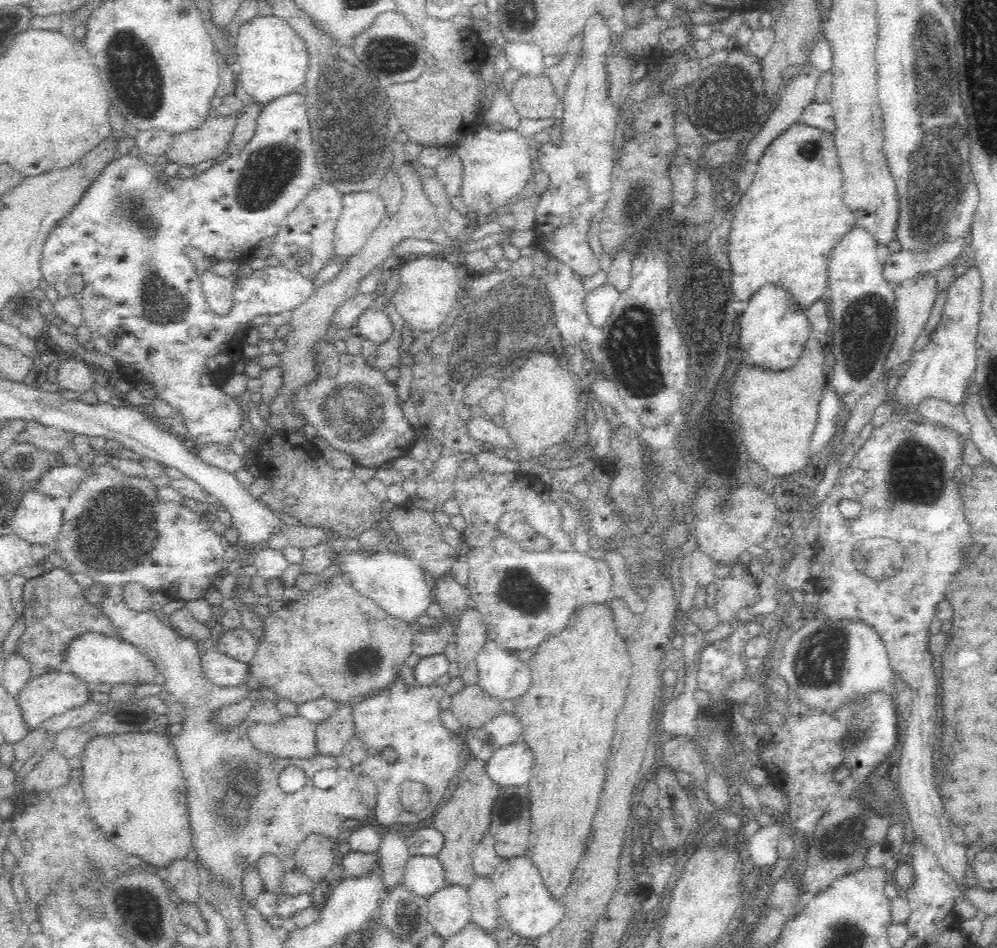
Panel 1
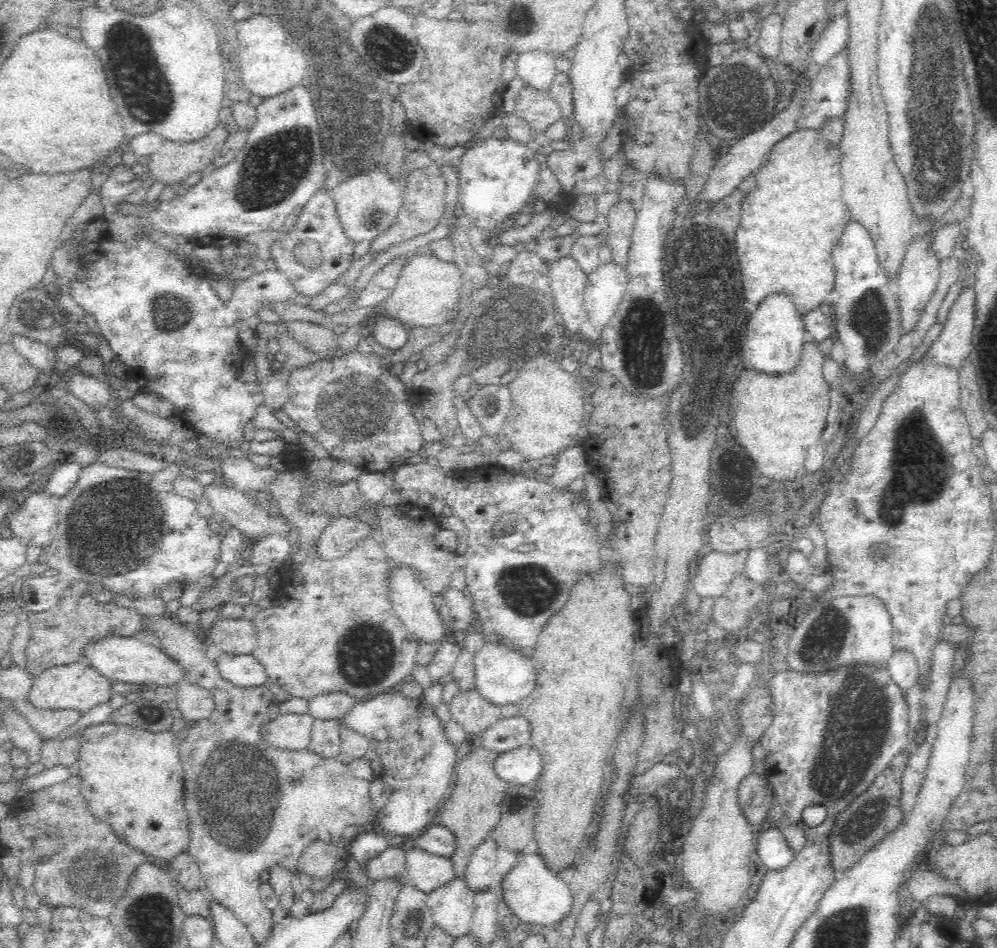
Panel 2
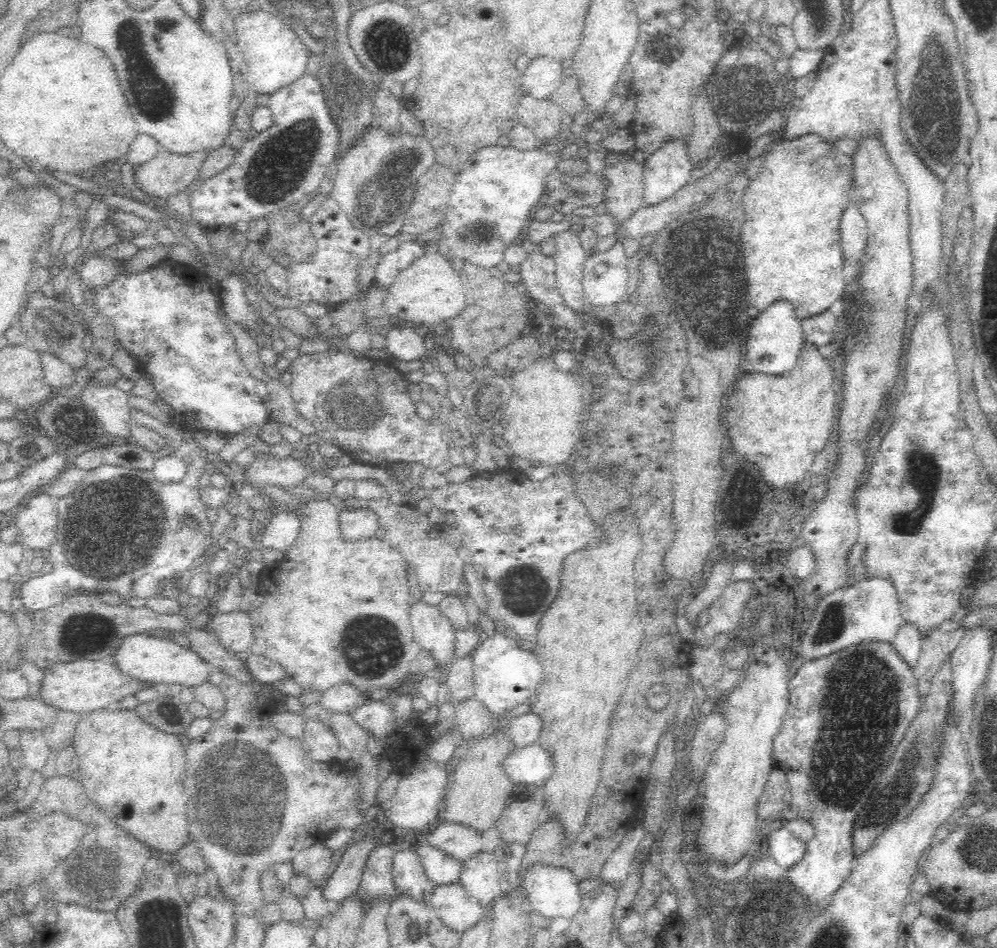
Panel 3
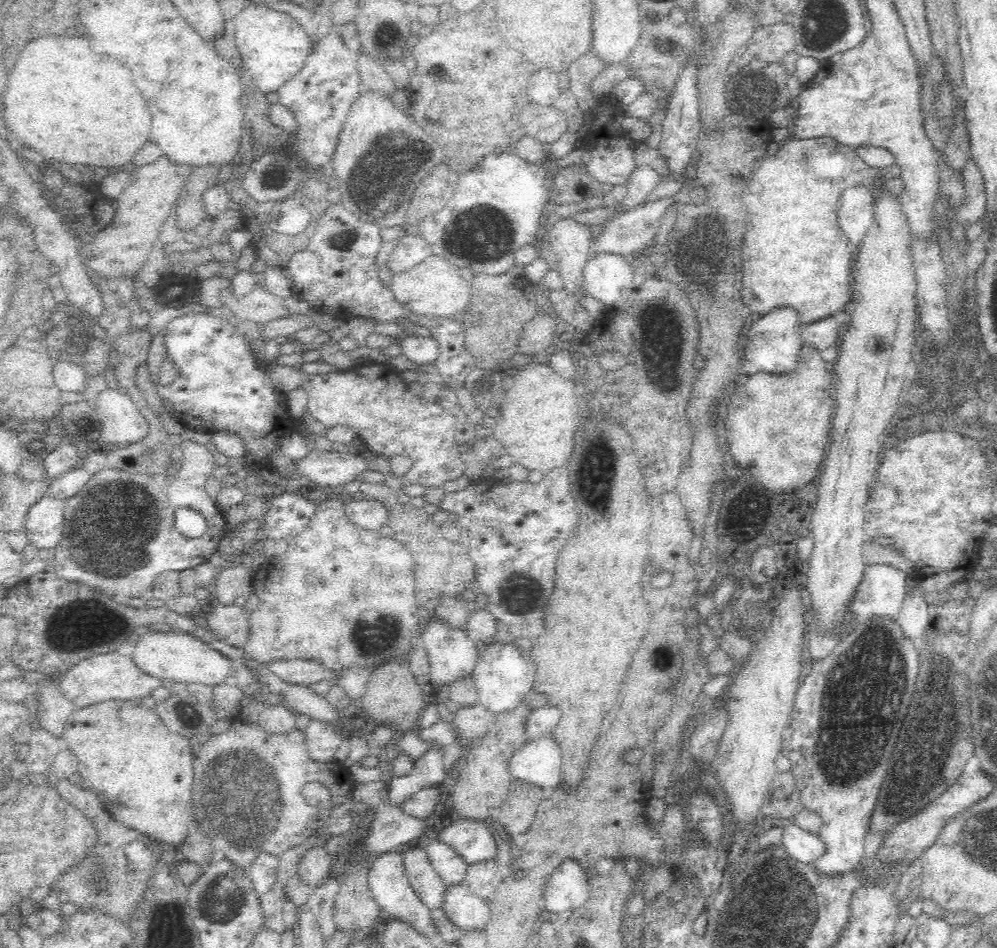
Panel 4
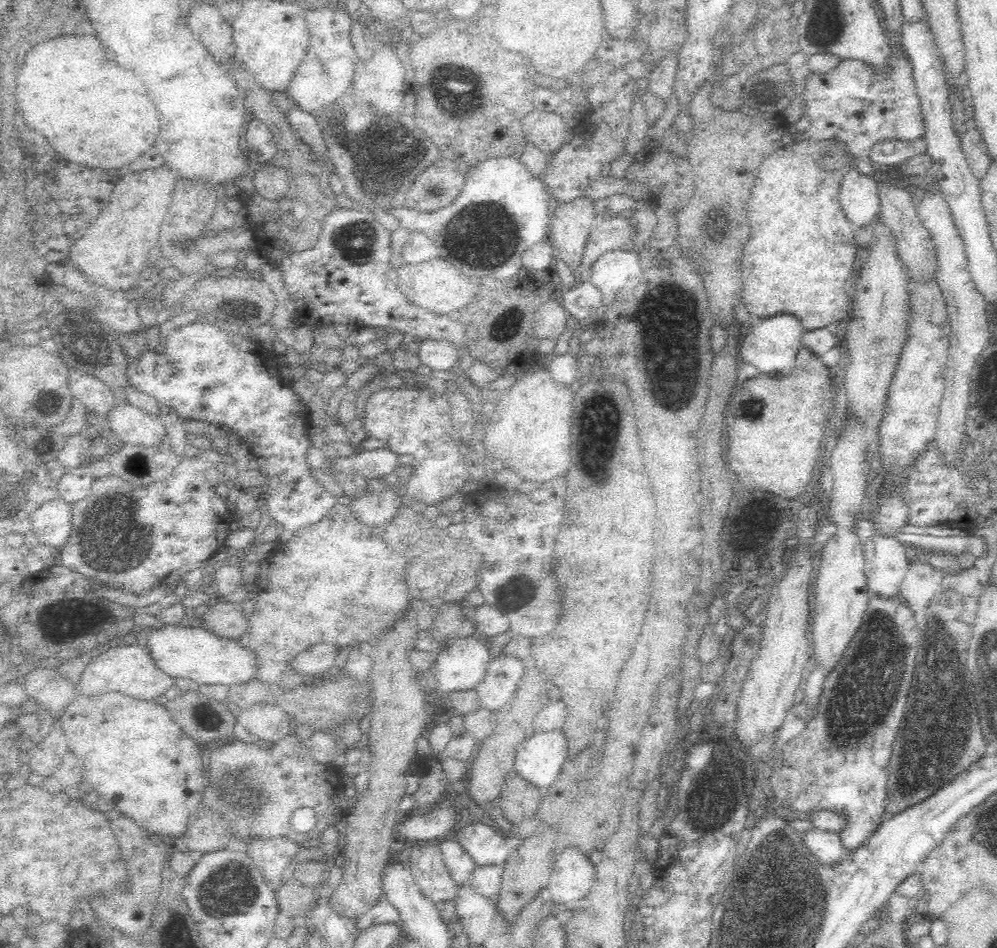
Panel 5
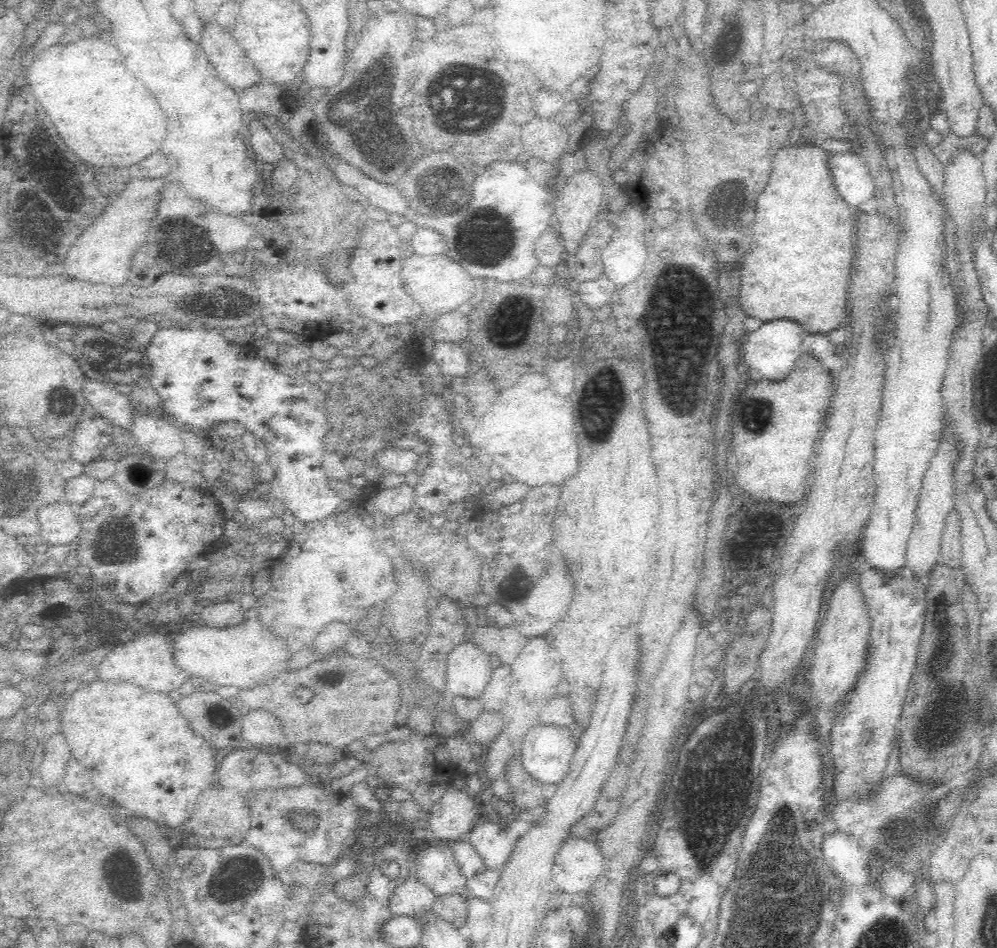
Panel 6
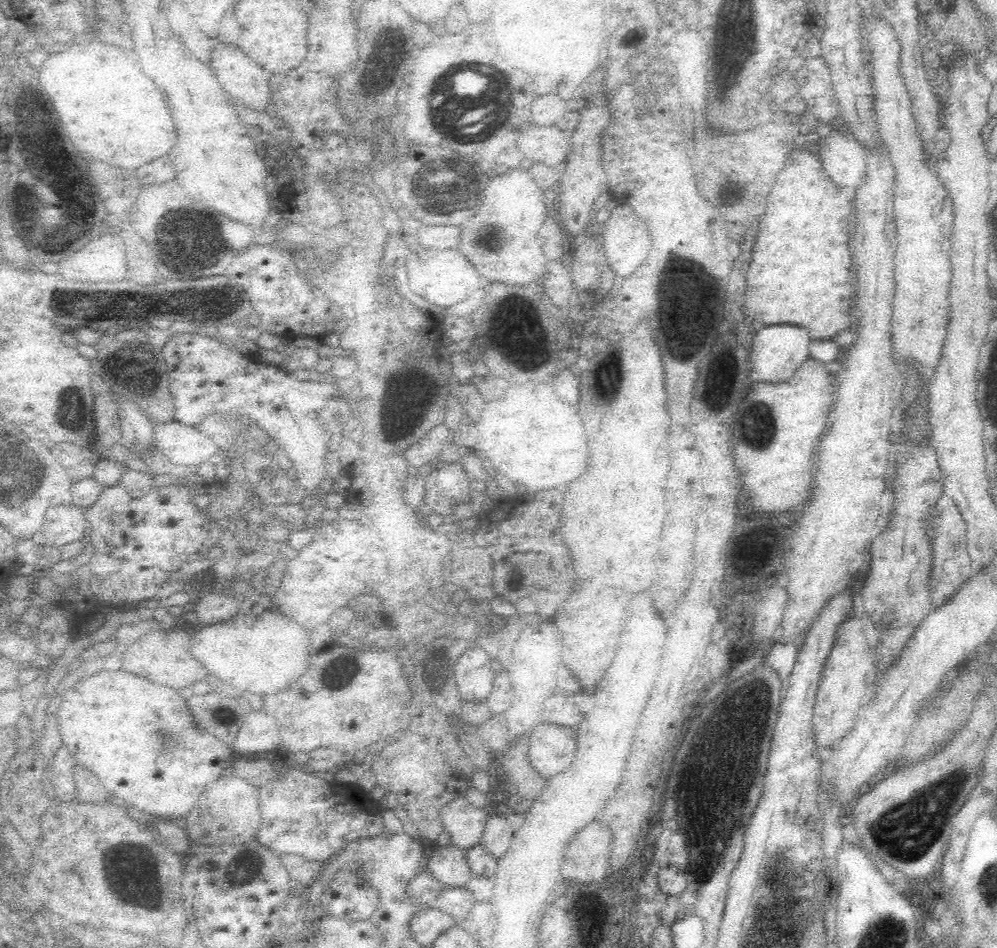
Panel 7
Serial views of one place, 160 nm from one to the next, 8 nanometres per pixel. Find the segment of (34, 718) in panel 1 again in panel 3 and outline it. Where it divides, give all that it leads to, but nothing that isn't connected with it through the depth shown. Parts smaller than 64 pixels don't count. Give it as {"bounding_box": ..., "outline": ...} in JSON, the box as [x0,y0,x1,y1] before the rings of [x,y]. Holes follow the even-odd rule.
{"bounding_box":[42,660,151,715],"outline":[[[75,660],[60,663],[48,669],[44,676],[42,696],[44,696],[44,702],[52,704],[52,707],[83,715],[104,706],[117,706],[117,703],[125,696],[138,694],[140,690],[144,690],[148,686],[151,686],[150,682],[136,680],[136,678],[124,674],[118,664],[114,664],[114,660],[112,662]]]}

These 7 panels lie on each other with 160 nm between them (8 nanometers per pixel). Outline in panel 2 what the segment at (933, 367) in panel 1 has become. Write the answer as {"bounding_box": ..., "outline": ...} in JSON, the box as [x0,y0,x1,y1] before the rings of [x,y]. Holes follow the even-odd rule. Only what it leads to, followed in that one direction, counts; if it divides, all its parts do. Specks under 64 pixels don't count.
{"bounding_box":[929,285,974,366],"outline":[[[966,285],[951,308],[945,327],[929,348],[935,360],[960,366],[962,356],[969,354],[970,338],[974,324],[974,292]]]}

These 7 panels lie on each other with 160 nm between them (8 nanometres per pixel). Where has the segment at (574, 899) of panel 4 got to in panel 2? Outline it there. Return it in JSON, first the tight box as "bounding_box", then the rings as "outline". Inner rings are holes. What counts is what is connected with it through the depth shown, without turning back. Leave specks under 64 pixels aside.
{"bounding_box":[504,854,573,924],"outline":[[[530,854],[520,860],[520,864],[504,876],[504,899],[505,902],[522,918],[536,924],[554,924],[562,918],[568,917],[573,905],[573,894],[569,887],[558,874],[554,874],[542,854]]]}

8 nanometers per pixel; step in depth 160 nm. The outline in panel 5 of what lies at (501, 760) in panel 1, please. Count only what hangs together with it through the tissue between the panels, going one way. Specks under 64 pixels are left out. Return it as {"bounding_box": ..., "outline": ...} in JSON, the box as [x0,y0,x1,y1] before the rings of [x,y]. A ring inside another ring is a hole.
{"bounding_box":[516,732,568,788],"outline":[[[546,732],[546,734],[532,734],[524,740],[516,753],[516,772],[522,774],[528,782],[538,788],[548,788],[554,780],[558,780],[562,772],[562,764],[568,758],[568,738],[564,732]]]}

